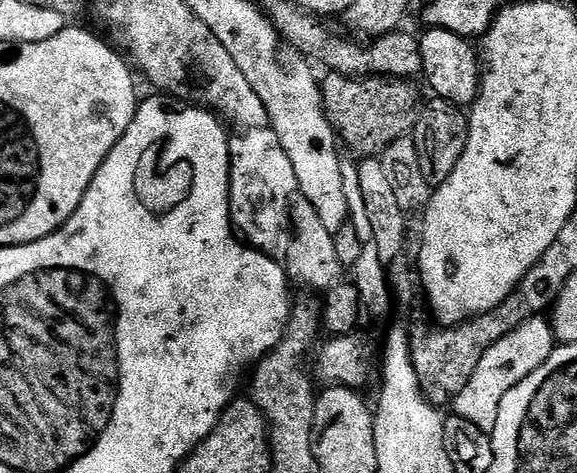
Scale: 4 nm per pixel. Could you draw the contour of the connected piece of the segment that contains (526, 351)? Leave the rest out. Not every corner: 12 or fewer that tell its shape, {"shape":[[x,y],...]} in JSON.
{"shape":[[537,316],[482,356],[451,409],[490,432],[502,396],[550,360]]}

